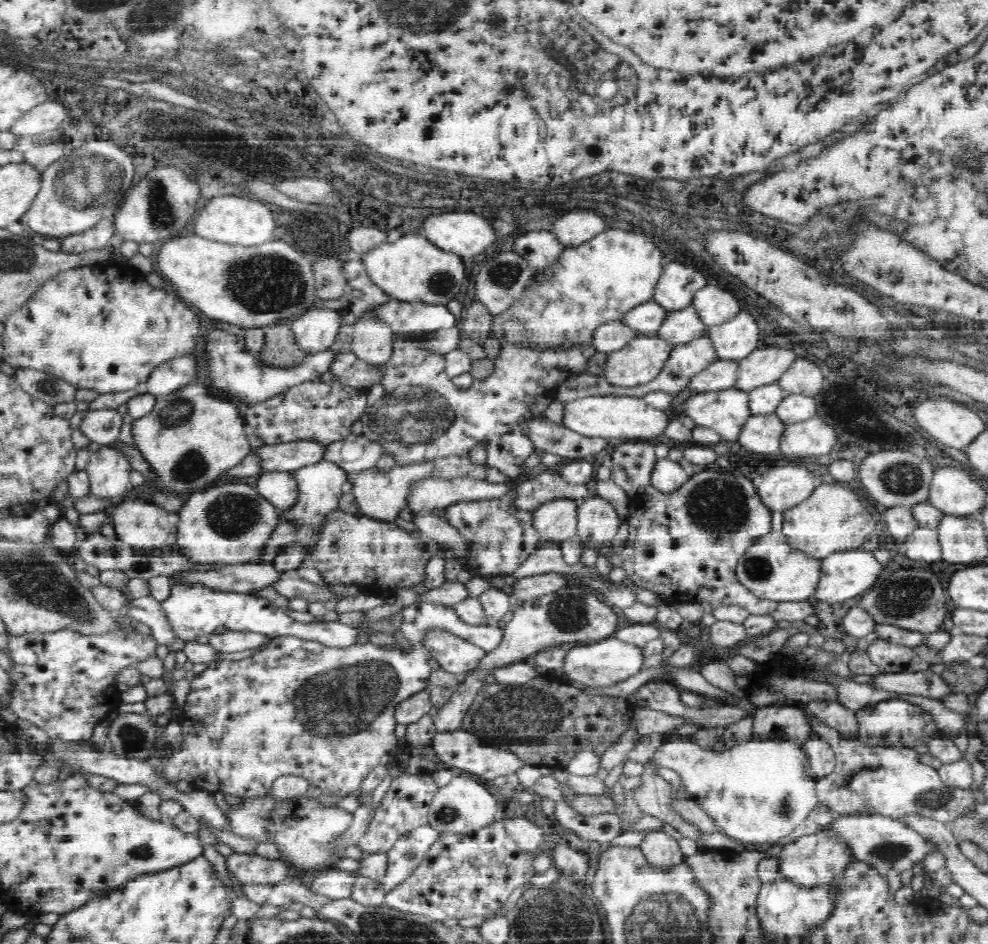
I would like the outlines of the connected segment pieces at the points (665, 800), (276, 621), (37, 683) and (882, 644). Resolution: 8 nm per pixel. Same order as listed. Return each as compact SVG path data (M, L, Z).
M653 760L646 764L645 771L640 775L642 786L628 795L635 800L644 815L662 820L668 826L675 828L682 837L698 838L701 832L680 819L670 808L673 802L672 788L671 784L658 774L660 768L662 765Z
M176 580L172 584L170 596L160 604L162 614L166 616L175 640L198 643L198 638L224 631L258 633L275 639L280 637L296 637L305 641L318 641L330 648L346 648L356 642L358 629L340 623L340 621L326 621L300 623L290 617L286 609L276 607L274 603L264 597L256 595L234 594L210 588L201 582Z
M144 628L142 635L134 635L131 639L122 639L120 635L95 639L78 637L70 631L9 639L7 654L14 666L8 674L16 683L14 700L9 702L10 709L18 719L42 728L54 741L90 745L94 728L121 701L121 694L113 685L113 675L155 654L156 646L155 639Z
M878 639L867 648L867 653L872 663L885 673L914 674L929 671L930 662L920 657L914 649L900 647Z

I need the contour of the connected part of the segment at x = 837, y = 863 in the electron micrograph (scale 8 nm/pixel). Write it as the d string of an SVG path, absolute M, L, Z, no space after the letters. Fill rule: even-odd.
M820 831L813 835L803 835L793 843L786 845L779 856L780 878L802 889L817 889L830 887L852 862L848 849L832 839L826 838L826 833Z

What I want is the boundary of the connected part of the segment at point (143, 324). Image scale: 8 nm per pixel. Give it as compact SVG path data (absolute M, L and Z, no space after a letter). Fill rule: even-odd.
M110 265L104 267L104 270L98 274L98 267L78 268L64 272L63 275L56 276L55 280L44 284L42 290L36 293L19 311L13 312L3 322L5 330L1 334L3 340L3 361L14 368L14 370L24 369L36 372L44 372L54 375L66 382L80 388L80 390L94 390L98 394L108 394L116 392L124 392L125 390L138 389L145 382L148 382L150 375L162 364L182 358L186 355L192 356L196 346L198 346L198 338L204 335L204 324L200 324L200 318L194 310L190 310L182 300L178 300L176 296L168 294L166 291L152 288L144 278L142 282L132 282L128 276L114 276L114 270Z

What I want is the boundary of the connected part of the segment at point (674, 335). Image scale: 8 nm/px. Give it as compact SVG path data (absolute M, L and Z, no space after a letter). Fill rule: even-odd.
M692 306L678 312L667 312L657 336L667 340L673 347L679 347L708 337L708 329L709 326L700 318L700 313Z

